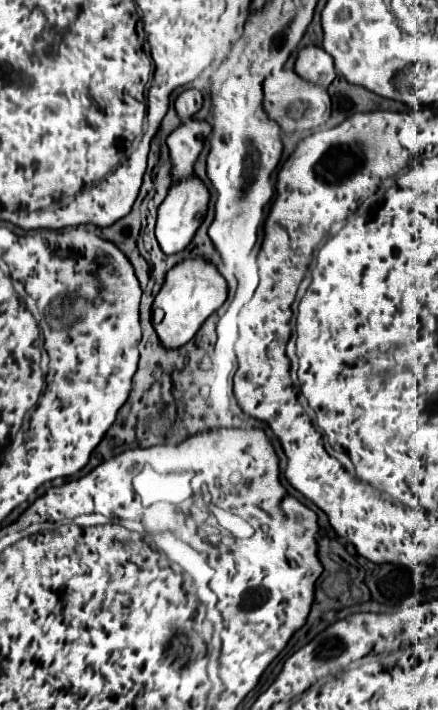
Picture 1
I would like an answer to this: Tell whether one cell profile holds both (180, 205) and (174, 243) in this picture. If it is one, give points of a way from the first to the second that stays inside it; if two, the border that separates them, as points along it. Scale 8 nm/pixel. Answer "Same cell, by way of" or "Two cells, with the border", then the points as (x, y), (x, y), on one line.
Same cell, by way of (168, 234)

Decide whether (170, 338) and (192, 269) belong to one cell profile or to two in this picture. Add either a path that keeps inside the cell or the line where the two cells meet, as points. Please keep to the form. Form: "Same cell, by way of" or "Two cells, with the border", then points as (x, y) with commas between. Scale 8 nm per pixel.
Same cell, by way of (179, 303)

